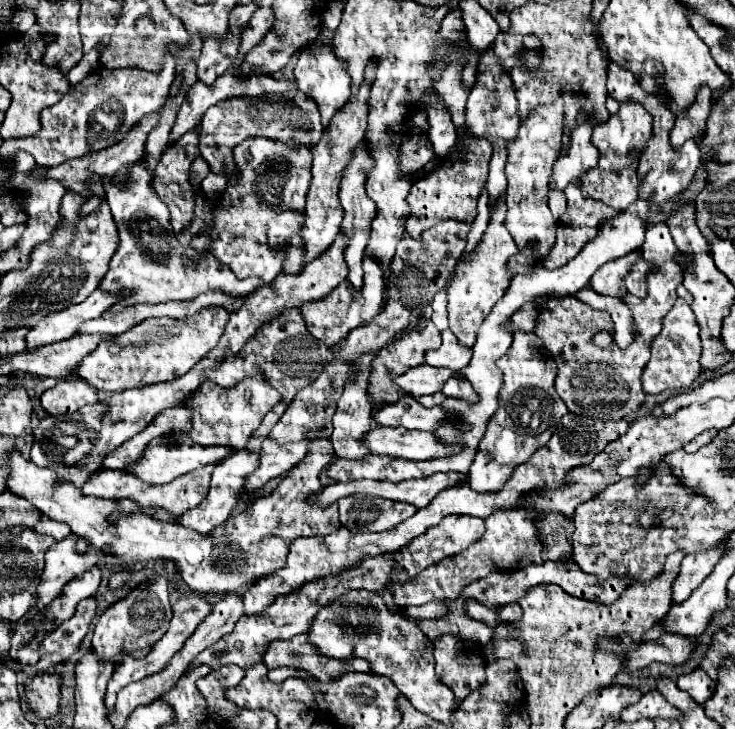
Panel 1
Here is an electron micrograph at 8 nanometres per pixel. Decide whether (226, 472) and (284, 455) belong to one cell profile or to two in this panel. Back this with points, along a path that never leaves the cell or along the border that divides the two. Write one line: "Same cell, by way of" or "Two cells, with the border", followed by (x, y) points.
Two cells, with the border (248, 492), (246, 490), (246, 482), (247, 479), (249, 479), (249, 477), (253, 475), (254, 472), (258, 471), (259, 465), (261, 464), (261, 450)

